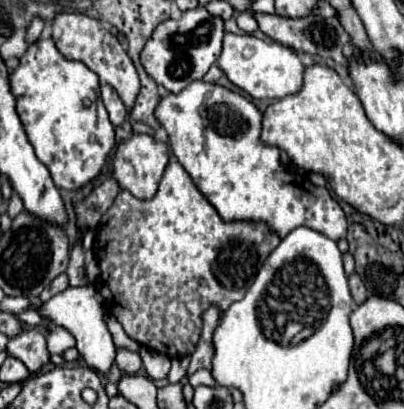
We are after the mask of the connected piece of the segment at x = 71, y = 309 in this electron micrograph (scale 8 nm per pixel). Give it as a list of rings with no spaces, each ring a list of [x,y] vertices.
[[[69,286],[67,290],[53,296],[49,302],[43,302],[41,306],[35,306],[43,316],[47,316],[55,326],[65,326],[75,338],[77,338],[77,350],[81,358],[87,362],[89,368],[105,372],[115,362],[115,346],[111,340],[111,334],[107,330],[107,324],[103,320],[103,302],[101,294],[95,290],[95,286]]]

